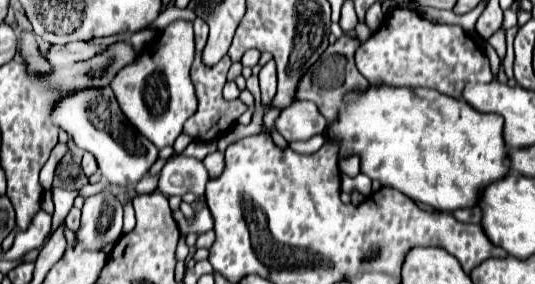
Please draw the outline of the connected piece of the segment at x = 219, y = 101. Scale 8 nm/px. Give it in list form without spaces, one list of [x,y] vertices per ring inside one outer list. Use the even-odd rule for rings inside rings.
[[[195,18],[193,28],[195,28],[195,60],[193,60],[193,66],[191,66],[191,80],[193,80],[195,90],[197,90],[199,108],[185,122],[183,132],[187,136],[191,136],[193,140],[197,140],[197,142],[209,142],[209,140],[221,138],[227,132],[227,128],[231,128],[231,124],[235,124],[237,118],[247,110],[247,106],[239,98],[235,98],[235,100],[225,100],[223,98],[221,90],[223,90],[227,81],[227,74],[232,65],[232,61],[228,55],[225,55],[215,66],[205,66],[203,60],[201,60],[201,52],[203,52],[205,42],[207,42],[207,24],[201,18]]]

